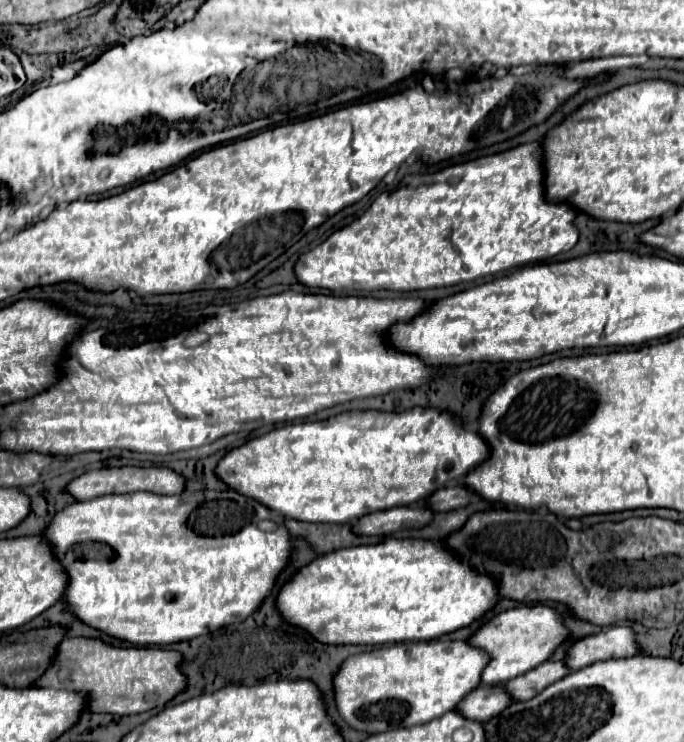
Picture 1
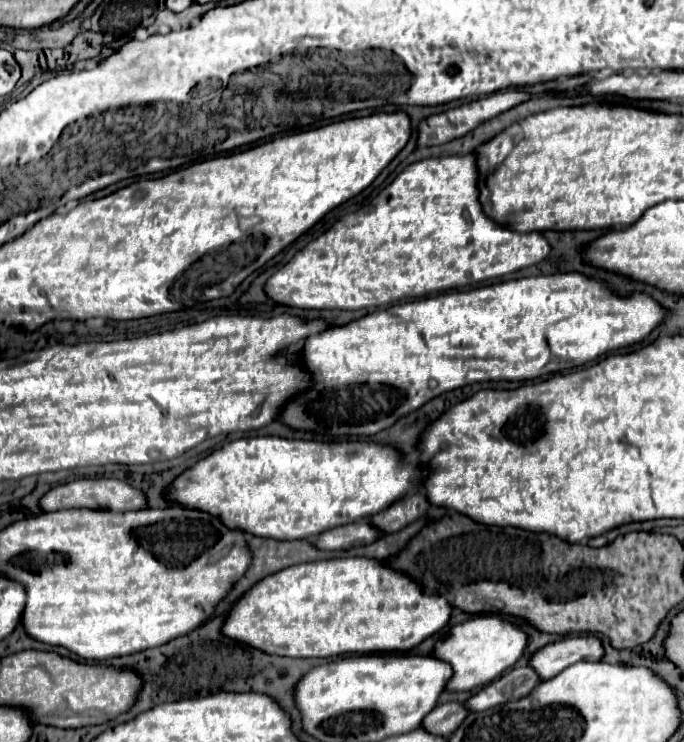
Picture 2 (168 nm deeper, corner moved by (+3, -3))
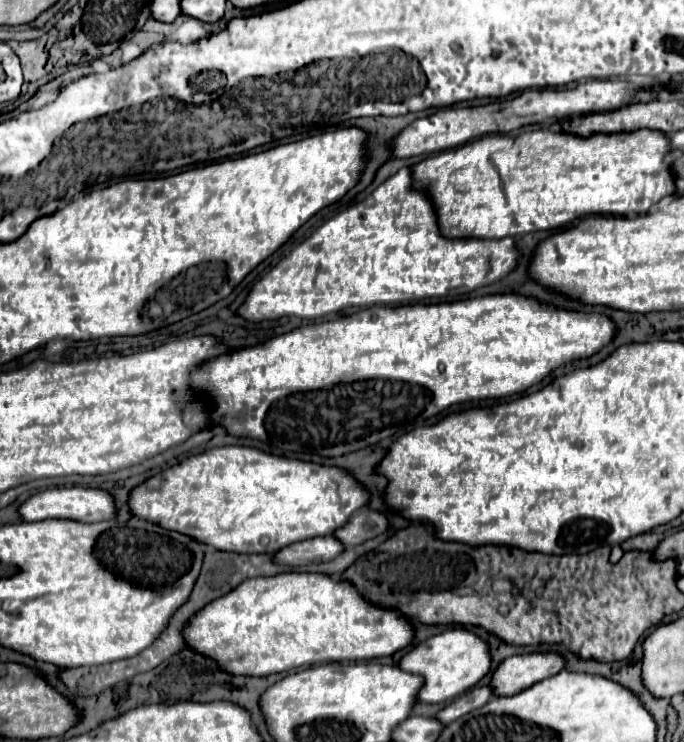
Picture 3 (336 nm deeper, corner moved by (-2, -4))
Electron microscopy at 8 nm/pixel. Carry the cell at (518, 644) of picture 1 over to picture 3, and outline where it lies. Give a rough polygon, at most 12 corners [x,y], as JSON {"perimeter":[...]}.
{"perimeter":[[467,628],[413,646],[419,702],[451,702],[491,674],[491,646]]}

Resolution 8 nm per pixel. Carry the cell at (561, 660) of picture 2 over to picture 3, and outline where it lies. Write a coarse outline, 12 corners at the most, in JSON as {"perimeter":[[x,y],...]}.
{"perimeter":[[559,652],[511,656],[495,670],[497,696],[559,674]]}

